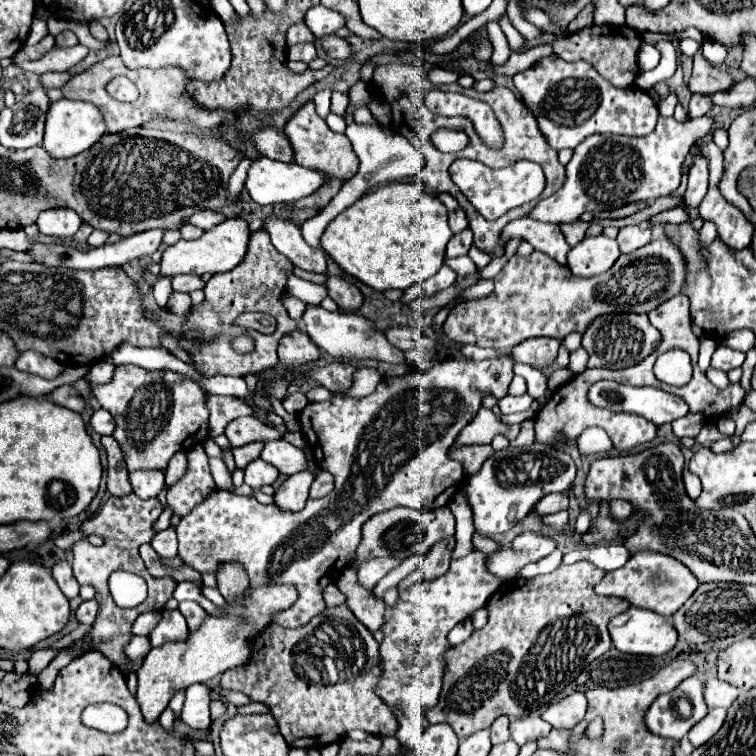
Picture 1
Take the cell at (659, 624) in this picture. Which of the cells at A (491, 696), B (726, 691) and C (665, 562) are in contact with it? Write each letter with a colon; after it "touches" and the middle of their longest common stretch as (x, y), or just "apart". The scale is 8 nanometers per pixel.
A: touches (609, 621)
B: apart
C: touches (650, 610)

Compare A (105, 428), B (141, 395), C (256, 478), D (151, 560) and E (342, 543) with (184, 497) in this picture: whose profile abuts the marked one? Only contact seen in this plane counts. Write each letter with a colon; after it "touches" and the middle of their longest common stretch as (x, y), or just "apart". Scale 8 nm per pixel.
A: apart
B: touches (193, 445)
C: apart
D: apart
E: touches (197, 505)

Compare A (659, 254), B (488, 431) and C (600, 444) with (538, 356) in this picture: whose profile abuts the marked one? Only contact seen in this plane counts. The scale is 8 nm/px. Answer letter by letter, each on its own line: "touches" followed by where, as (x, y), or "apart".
A: touches (536, 337)
B: apart
C: apart

